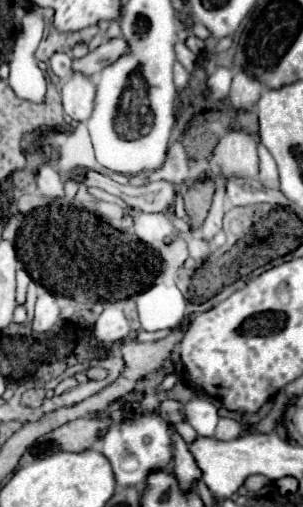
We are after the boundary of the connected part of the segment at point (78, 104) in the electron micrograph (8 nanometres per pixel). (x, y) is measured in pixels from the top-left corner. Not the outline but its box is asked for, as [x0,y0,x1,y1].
[61,73,95,121]

